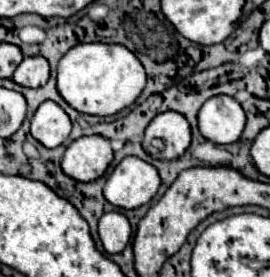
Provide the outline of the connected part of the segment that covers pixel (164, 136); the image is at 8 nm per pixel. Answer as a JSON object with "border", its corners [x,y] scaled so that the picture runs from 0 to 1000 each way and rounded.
{"border":[[[611,401],[574,415],[544,451],[530,495],[530,538],[574,574],[656,574],[707,516],[707,458],[685,415],[656,401]]]}

